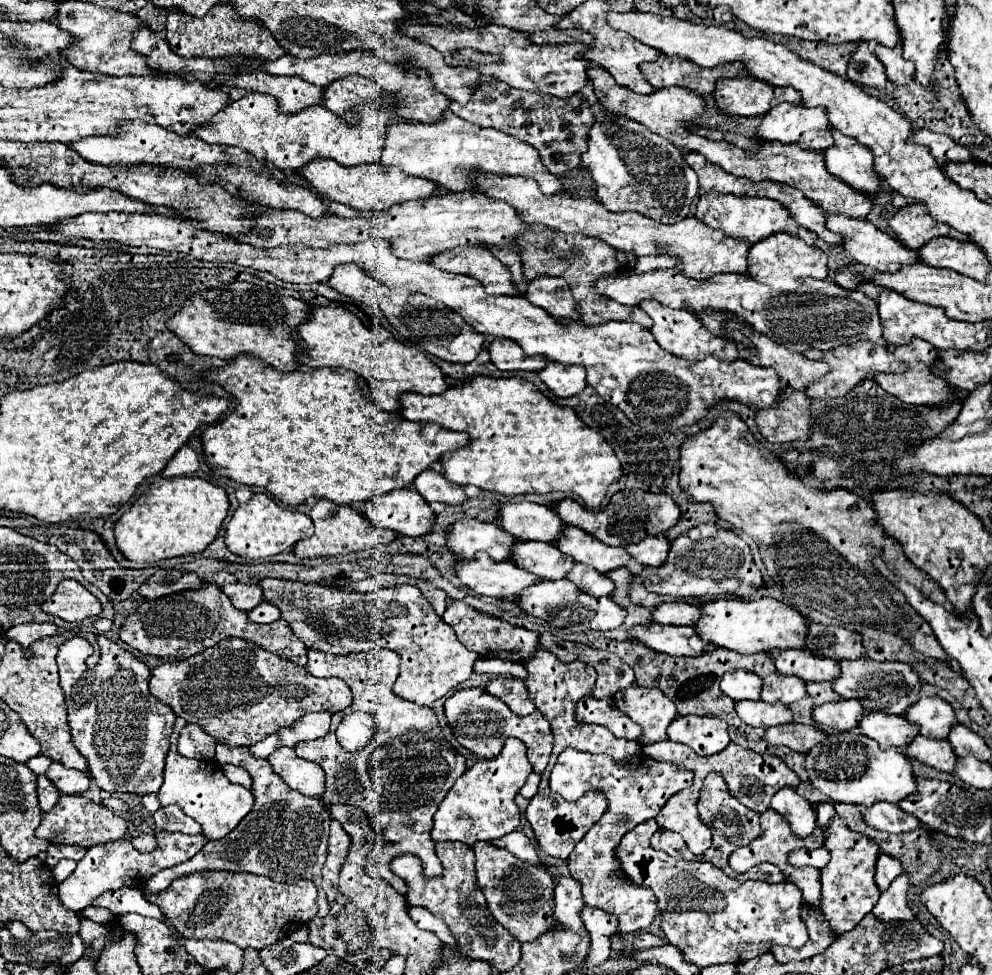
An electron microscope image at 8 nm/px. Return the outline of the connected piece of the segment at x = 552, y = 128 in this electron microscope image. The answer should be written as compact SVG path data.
M484 75L482 81L478 81L478 89L474 89L474 97L466 103L466 107L456 101L452 101L450 105L450 111L466 121L472 121L480 127L494 127L524 143L530 143L540 153L546 169L556 177L562 177L564 173L580 167L580 157L588 147L588 131L596 121L596 113L600 113L602 109L604 107L594 95L590 81L584 85L582 91L574 93L572 97L560 99L514 89L494 77Z

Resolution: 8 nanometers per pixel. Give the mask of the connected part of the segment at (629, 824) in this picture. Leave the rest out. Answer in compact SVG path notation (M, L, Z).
M572 747L560 753L550 773L550 789L567 801L574 802L592 789L600 789L608 797L608 811L598 821L598 825L594 825L574 847L568 857L568 869L570 875L582 885L584 903L588 907L598 907L606 913L616 915L620 921L620 933L638 933L646 929L660 913L660 909L656 905L652 889L630 883L630 879L618 871L620 865L614 859L614 849L628 831L632 831L642 821L654 819L666 801L674 793L688 789L692 781L694 775L688 769L670 763L658 763L642 753L636 753L632 759L628 759L628 765L620 765L612 757L582 753Z

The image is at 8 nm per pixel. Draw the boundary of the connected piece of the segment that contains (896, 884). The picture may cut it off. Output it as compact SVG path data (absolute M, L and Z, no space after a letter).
M900 875L892 881L892 885L882 891L878 903L872 909L872 915L878 921L910 921L914 913L906 905L906 891L908 891L908 875Z

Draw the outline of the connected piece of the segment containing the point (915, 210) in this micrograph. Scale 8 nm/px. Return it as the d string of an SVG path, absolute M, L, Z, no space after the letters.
M924 203L900 207L896 215L890 219L890 229L896 233L896 239L904 247L914 251L918 251L922 245L926 245L932 237L938 237L938 235L952 237L952 239L962 237L962 233L958 233L956 229L950 229L948 225L932 219Z

